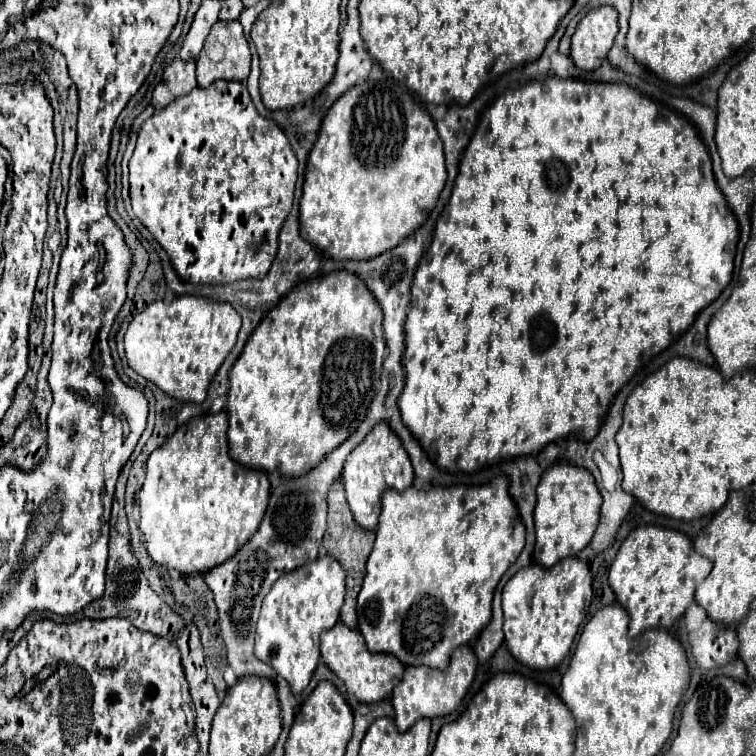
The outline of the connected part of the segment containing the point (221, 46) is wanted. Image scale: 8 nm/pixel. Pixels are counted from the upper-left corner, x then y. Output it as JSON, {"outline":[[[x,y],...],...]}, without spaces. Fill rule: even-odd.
{"outline":[[[235,20],[235,22],[215,22],[207,40],[205,40],[205,46],[203,46],[203,52],[197,60],[197,82],[199,86],[209,86],[211,82],[219,80],[219,78],[225,78],[225,80],[247,80],[249,76],[249,66],[251,66],[251,52],[249,52],[249,44],[243,36],[243,28],[241,24]]]}

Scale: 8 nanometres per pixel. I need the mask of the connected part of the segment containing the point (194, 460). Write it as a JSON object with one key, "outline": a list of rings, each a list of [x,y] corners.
{"outline":[[[227,412],[205,414],[179,426],[177,432],[157,448],[147,460],[147,476],[139,490],[141,522],[139,528],[145,534],[145,548],[153,562],[181,574],[207,572],[227,558],[231,558],[259,528],[267,502],[269,502],[269,478],[263,470],[253,470],[229,458],[227,446]]]}

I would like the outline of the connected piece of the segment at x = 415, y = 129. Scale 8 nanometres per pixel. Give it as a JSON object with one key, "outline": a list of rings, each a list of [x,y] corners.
{"outline":[[[367,80],[347,90],[327,110],[321,122],[317,142],[313,144],[307,158],[303,196],[299,204],[301,234],[317,250],[323,250],[335,260],[375,258],[395,248],[403,238],[413,234],[413,230],[417,230],[427,220],[427,208],[435,206],[445,180],[447,170],[443,144],[437,136],[437,128],[431,116],[395,80]]]}

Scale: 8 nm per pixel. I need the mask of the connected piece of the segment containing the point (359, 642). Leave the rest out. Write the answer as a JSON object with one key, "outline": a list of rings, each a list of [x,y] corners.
{"outline":[[[341,622],[321,634],[321,658],[345,682],[347,692],[357,696],[357,700],[365,704],[389,698],[393,688],[401,682],[403,676],[403,664],[395,656],[369,652],[361,632],[347,628]]]}

